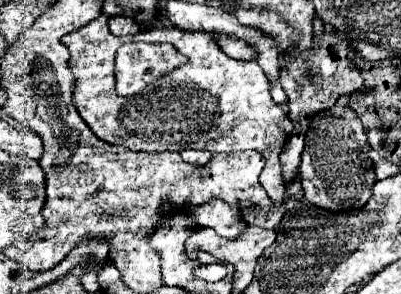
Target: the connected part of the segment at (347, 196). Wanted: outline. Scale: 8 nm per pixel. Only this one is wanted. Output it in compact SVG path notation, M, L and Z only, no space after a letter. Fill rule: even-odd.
M335 103L331 109L317 113L309 125L299 165L305 199L329 211L361 207L371 197L371 187L375 183L373 171L367 169L373 169L373 163L367 155L365 129L355 111L349 105Z

